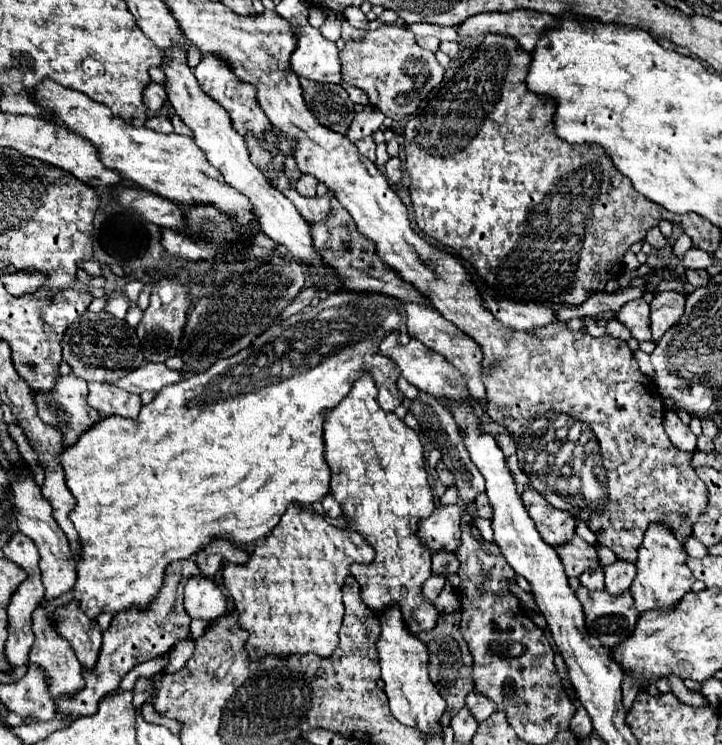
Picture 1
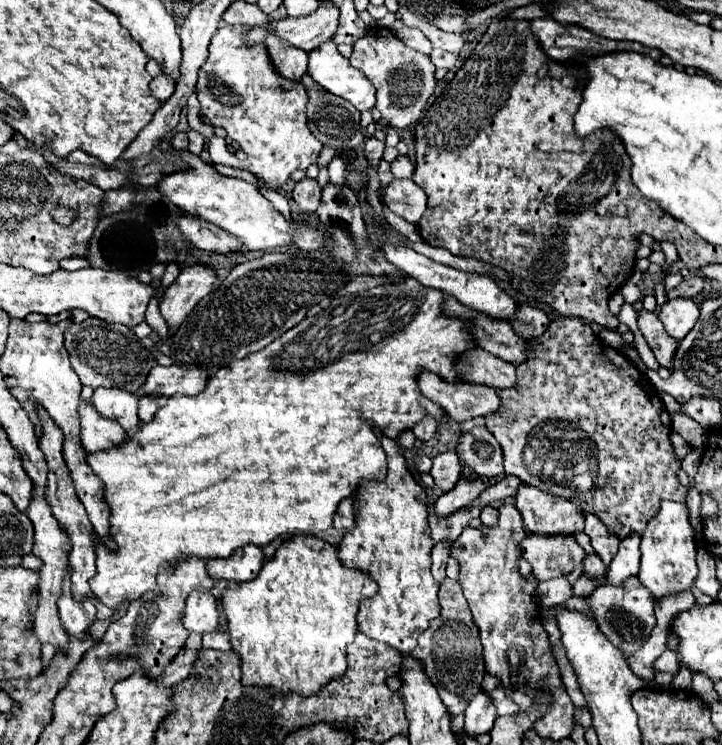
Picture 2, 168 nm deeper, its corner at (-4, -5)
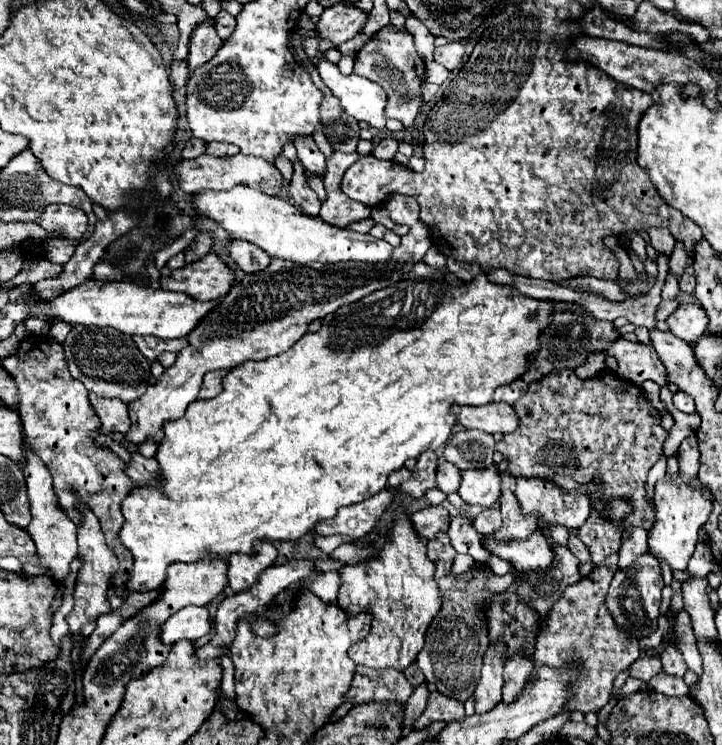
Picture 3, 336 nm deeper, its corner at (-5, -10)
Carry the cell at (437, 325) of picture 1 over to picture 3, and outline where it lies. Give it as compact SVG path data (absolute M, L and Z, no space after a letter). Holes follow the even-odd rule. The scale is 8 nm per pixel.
M517 379L507 389L497 389L493 401L503 401L503 403L513 405L521 395L525 395L525 391L527 391L527 383L521 381L521 379Z

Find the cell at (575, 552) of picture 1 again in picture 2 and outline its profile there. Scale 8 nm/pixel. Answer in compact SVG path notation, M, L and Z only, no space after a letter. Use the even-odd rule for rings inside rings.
M532 534L520 542L524 560L530 562L532 572L538 580L550 580L556 576L570 574L586 558L584 548L574 536L544 538Z

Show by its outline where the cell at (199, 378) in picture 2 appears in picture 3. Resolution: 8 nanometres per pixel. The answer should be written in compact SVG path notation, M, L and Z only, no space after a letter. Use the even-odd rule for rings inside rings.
M211 371L211 373L207 373L205 379L203 379L199 397L201 399L211 399L211 397L219 395L223 391L223 379L225 379L225 375L227 375L227 371Z

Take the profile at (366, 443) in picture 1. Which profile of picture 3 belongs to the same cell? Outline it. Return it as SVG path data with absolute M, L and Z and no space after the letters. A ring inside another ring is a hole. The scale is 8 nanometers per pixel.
M397 509L397 519L395 525L389 529L389 535L391 539L385 541L377 557L339 569L343 583L339 589L337 603L347 615L373 615L367 639L349 649L351 659L357 665L371 667L377 671L405 671L411 663L415 663L417 653L423 649L427 627L441 607L441 595L433 579L435 563L427 557L427 541L415 535L403 509Z

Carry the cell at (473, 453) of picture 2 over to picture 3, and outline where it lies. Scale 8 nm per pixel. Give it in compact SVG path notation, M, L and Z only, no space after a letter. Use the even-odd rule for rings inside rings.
M459 431L445 445L443 457L463 469L479 469L493 465L495 439L483 431Z

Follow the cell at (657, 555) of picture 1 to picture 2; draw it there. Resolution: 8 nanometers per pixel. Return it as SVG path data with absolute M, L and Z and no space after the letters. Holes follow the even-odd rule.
M664 500L660 504L660 512L650 520L648 528L642 534L640 552L642 560L640 560L638 578L640 584L652 592L656 604L660 604L660 600L666 596L676 596L692 590L692 586L696 584L698 566L696 566L696 544L688 522L686 504L670 500Z

